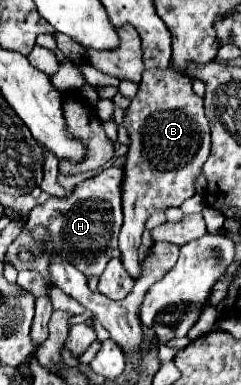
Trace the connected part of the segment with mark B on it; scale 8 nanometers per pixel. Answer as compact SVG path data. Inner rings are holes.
M173 68L145 70L143 80L139 84L139 92L131 100L131 106L125 110L125 128L131 132L129 134L131 146L127 152L125 180L123 180L125 222L119 234L119 250L121 250L121 262L133 280L137 280L143 272L137 252L141 246L141 232L145 228L147 218L153 212L165 212L167 208L181 206L187 198L191 198L195 194L195 188L193 188L195 178L201 174L201 168L209 156L209 148L211 148L209 120L205 118L205 112L203 112L203 98L199 98L191 86L193 82Z

